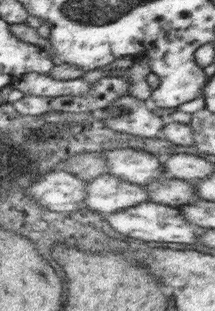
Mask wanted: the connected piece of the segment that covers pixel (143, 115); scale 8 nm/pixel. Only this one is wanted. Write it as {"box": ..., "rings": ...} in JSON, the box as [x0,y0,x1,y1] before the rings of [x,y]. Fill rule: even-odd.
{"box":[102,95,168,137],"rings":[[[131,95],[118,97],[107,107],[108,113],[102,121],[113,131],[138,135],[139,137],[161,137],[168,118],[149,111],[147,103]]]}

